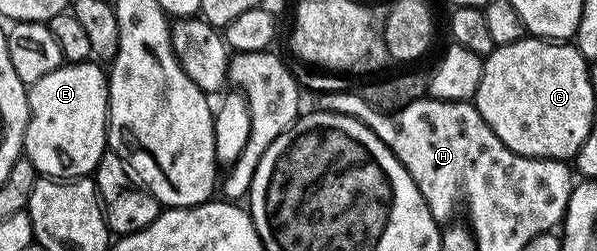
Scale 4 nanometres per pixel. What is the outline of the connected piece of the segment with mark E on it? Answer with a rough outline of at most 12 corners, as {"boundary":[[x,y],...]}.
{"boundary":[[98,62],[29,85],[24,156],[46,178],[86,178],[108,151]]}

